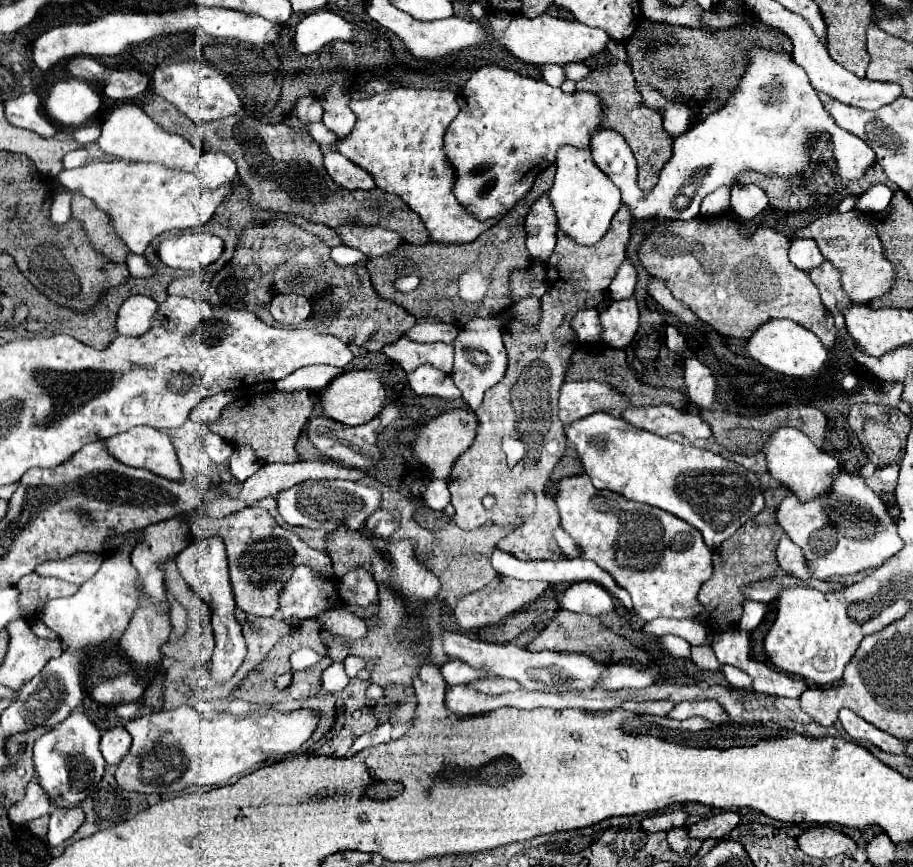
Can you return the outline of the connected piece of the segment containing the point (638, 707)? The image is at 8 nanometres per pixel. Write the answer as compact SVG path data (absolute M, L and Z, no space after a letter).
M628 701L622 705L622 709L628 709L632 713L638 715L668 715L672 711L674 703L672 701L646 701L646 703L636 703L636 701Z

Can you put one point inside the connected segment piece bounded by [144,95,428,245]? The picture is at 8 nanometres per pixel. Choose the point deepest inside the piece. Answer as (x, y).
(283, 170)

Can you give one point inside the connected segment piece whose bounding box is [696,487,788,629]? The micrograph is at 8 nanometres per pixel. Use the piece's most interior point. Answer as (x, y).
(749, 556)

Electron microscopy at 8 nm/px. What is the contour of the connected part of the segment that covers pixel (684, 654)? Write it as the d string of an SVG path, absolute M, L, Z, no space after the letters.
M650 635L652 639L658 639L662 645L662 651L676 659L690 659L690 643L676 635Z

